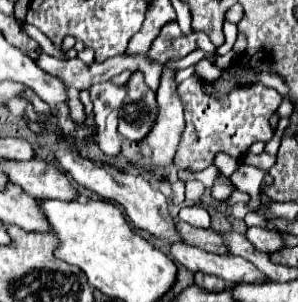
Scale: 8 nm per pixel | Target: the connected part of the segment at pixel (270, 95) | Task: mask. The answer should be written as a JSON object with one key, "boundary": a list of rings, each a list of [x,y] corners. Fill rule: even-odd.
{"boundary":[[[194,73],[178,87],[180,99],[186,105],[186,129],[178,143],[174,163],[190,171],[202,171],[214,163],[216,153],[228,153],[236,159],[244,157],[248,147],[256,141],[270,141],[270,117],[278,109],[282,95],[276,89],[260,83],[248,87],[234,87],[228,93],[214,97],[204,91],[204,77]]]}

